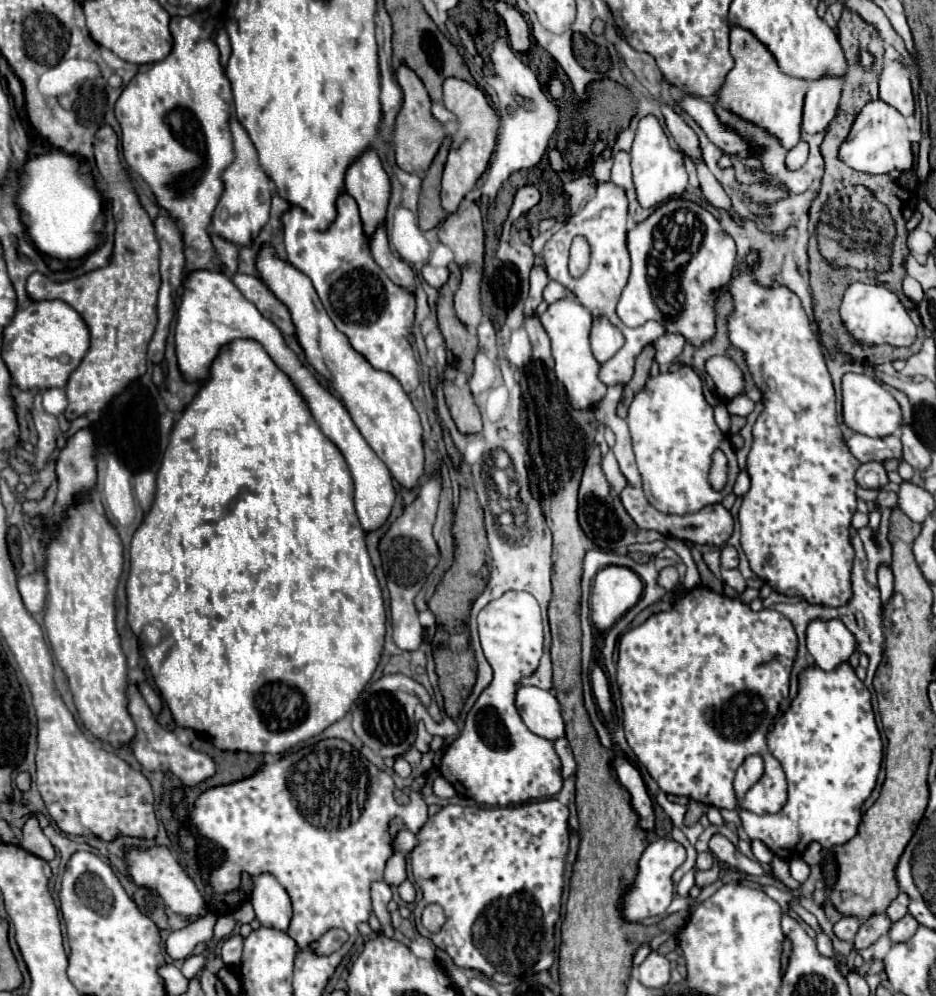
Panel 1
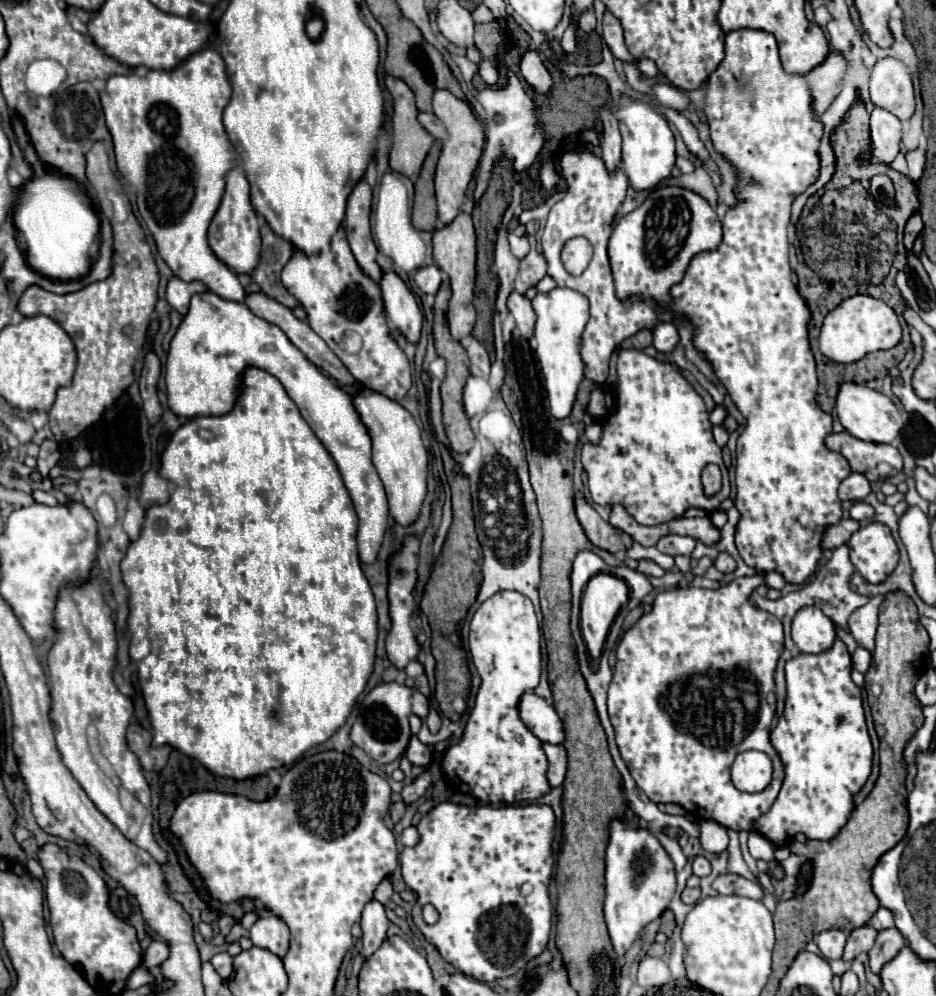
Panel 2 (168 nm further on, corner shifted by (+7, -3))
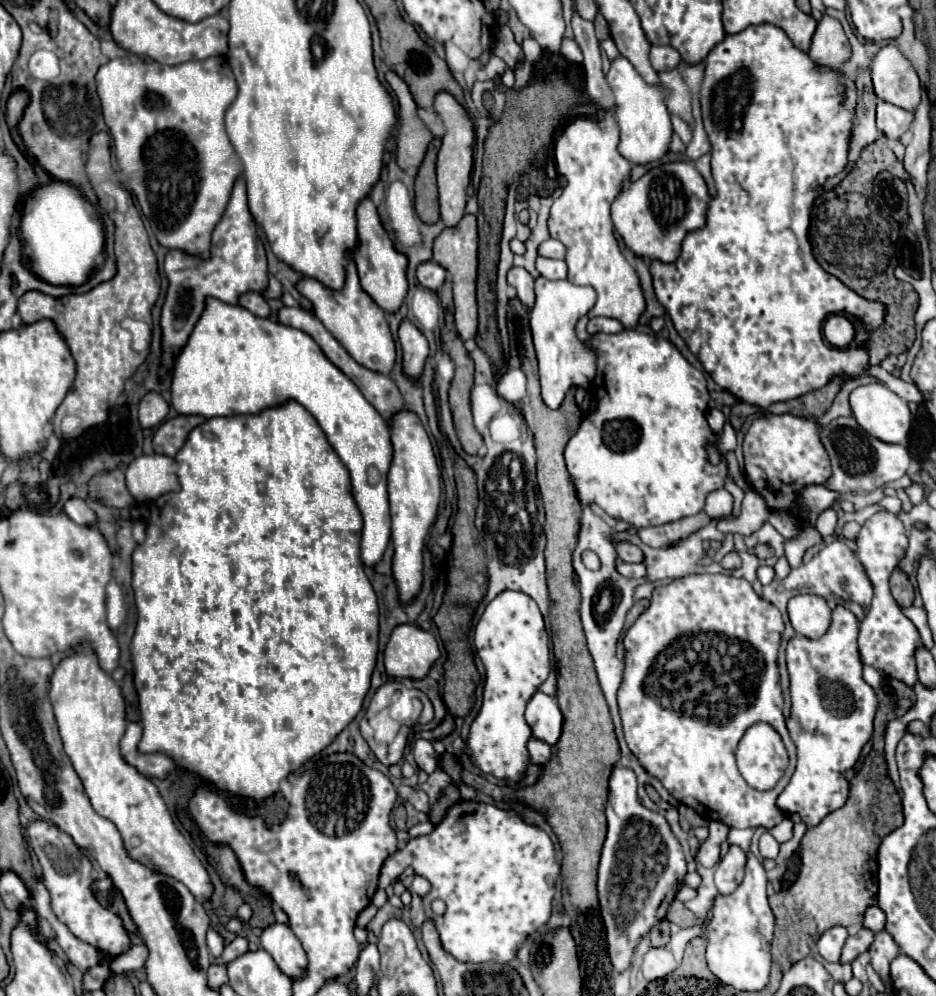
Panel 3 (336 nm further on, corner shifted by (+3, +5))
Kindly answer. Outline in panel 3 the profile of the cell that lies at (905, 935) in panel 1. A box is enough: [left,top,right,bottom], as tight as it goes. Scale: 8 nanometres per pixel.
[868,930,898,978]

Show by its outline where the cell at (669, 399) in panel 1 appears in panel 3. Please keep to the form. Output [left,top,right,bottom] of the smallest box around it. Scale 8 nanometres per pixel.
[564,330,726,528]

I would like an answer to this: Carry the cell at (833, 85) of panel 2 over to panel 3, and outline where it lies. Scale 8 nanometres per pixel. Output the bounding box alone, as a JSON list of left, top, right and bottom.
[808,14,850,68]

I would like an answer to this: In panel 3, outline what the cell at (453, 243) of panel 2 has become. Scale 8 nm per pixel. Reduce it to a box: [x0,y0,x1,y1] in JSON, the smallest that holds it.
[434,214,478,340]

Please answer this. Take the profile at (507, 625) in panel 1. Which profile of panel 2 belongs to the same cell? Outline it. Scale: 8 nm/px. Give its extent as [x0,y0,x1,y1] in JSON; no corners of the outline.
[442,592,550,804]

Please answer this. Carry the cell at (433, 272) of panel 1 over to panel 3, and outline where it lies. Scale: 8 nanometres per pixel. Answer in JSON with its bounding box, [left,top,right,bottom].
[416,260,446,290]

